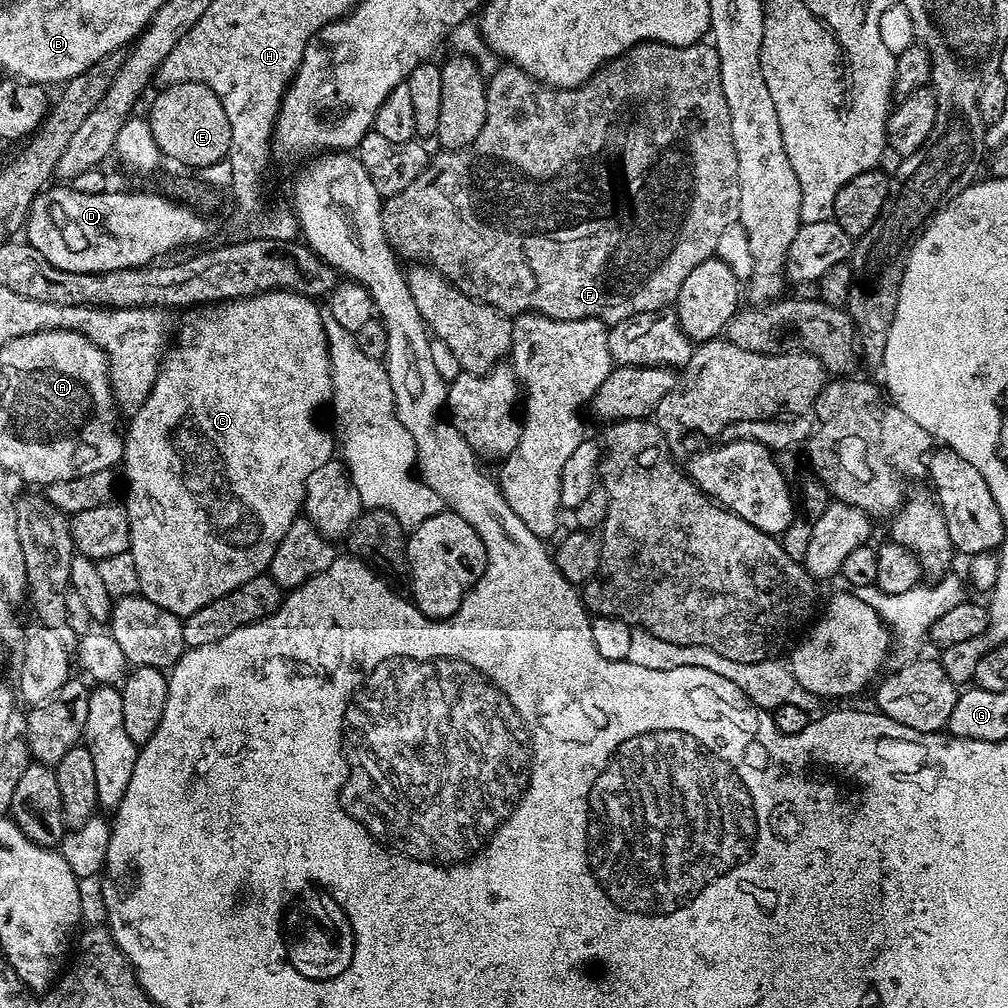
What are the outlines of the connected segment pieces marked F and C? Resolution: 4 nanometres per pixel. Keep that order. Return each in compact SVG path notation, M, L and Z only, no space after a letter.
M648 40L603 64L577 88L552 88L518 66L504 62L496 73L487 77L486 87L486 122L475 142L453 152L437 151L424 173L410 182L406 190L383 201L384 233L396 253L408 262L427 262L462 290L462 294L494 306L512 318L521 312L540 312L555 320L594 318L611 326L634 314L675 305L678 290L682 290L682 282L686 282L690 270L715 257L718 237L726 231L726 226L740 219L738 154L734 150L734 134L730 134L730 110L726 106L726 94L722 94L722 74L715 47L708 42L674 46Z
M277 290L274 292L259 292L256 296L245 296L242 300L230 300L221 303L215 307L209 316L200 316L193 324L188 324L184 329L179 329L178 339L165 352L163 360L160 362L160 369L156 371L156 381L152 383L152 389L148 392L148 397L142 402L142 406L135 409L131 413L132 421L128 424L128 432L123 433L124 438L124 459L122 461L122 469L124 468L124 476L122 472L122 480L128 483L128 500L126 499L126 507L128 509L128 521L130 522L130 551L134 558L134 566L138 569L138 582L140 583L139 595L145 596L150 602L154 602L154 606L162 606L162 610L170 610L170 614L181 618L194 614L194 610L202 610L202 606L206 606L210 602L214 602L214 598L222 598L222 594L230 594L230 590L238 590L238 586L242 586L246 582L250 582L250 578L255 576L263 576L268 571L270 562L274 558L274 550L278 550L278 542L282 542L282 538L286 538L286 530L290 530L290 526L301 515L304 506L304 487L310 478L310 474L314 474L314 470L318 470L318 466L322 466L322 462L333 459L334 456L334 436L324 429L324 424L320 421L320 411L329 407L332 398L332 362L328 357L328 339L326 338L326 330L324 329L325 313L320 312L320 308L315 304L315 299L301 296L298 292L285 292Z

